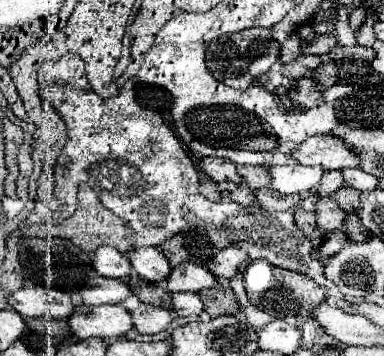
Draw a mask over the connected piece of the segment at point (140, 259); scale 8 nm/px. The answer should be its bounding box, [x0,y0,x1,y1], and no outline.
[127,248,171,282]

